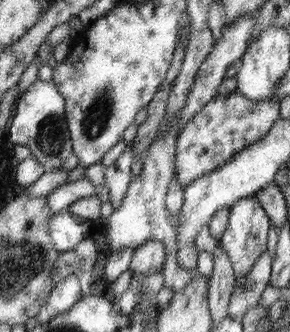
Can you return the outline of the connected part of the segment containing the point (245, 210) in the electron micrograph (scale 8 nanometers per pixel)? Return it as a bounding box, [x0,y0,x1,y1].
[218,195,265,287]

